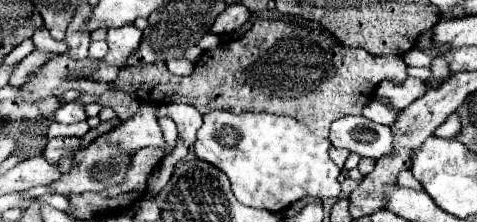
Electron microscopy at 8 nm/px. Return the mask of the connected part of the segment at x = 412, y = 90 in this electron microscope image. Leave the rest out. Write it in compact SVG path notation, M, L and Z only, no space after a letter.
M406 77L406 81L402 85L380 83L378 89L376 89L376 99L388 99L392 109L402 111L412 101L416 101L416 97L420 97L420 93L426 93L427 86L426 80L416 77Z

